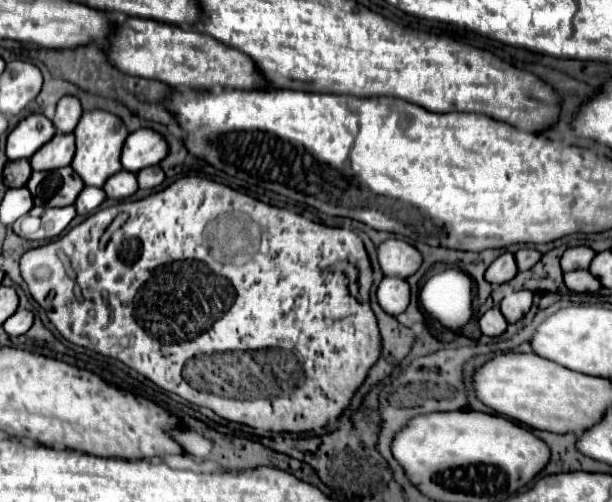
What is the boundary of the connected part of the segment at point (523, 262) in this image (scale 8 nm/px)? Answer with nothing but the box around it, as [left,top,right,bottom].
[516,248,542,270]

